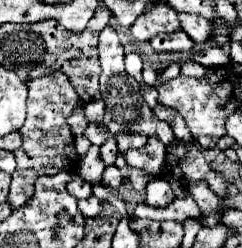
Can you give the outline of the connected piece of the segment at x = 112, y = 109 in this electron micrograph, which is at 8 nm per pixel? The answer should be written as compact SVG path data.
M106 26L102 32L100 32L100 46L98 46L98 52L100 52L100 66L102 66L102 74L100 74L100 90L102 90L102 100L106 104L106 114L100 122L94 122L90 124L86 130L84 130L84 136L100 146L104 144L110 136L116 136L118 132L142 132L146 136L152 136L152 134L158 134L160 140L164 144L170 144L170 140L174 140L174 134L170 130L170 126L162 120L158 120L154 116L154 112L150 110L150 106L142 100L142 90L140 90L140 84L126 74L124 70L124 48L120 44L120 38L116 34L116 30L112 26Z

